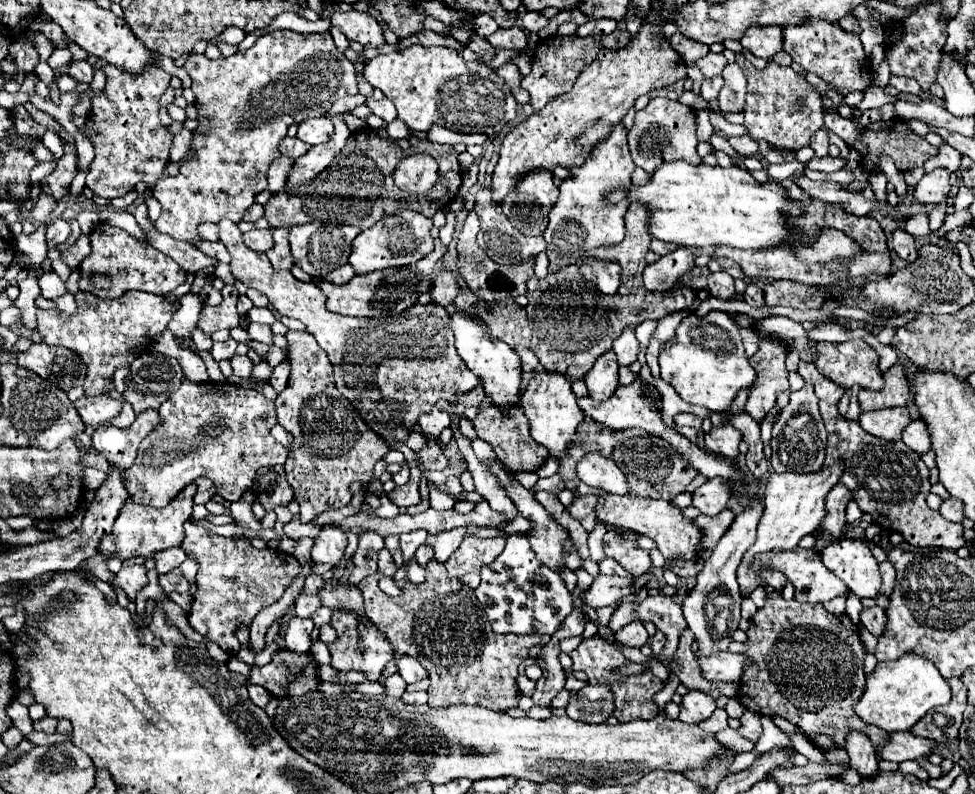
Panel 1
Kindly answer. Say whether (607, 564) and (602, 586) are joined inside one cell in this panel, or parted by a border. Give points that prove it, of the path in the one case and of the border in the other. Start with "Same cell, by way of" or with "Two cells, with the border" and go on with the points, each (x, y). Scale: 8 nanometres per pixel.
Two cells, with the border (600, 574), (608, 576), (631, 577)

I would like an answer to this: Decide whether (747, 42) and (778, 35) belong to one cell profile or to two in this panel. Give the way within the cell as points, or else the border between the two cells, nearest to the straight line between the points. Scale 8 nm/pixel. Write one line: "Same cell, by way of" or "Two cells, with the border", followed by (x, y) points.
Same cell, by way of (764, 39), (778, 38)

